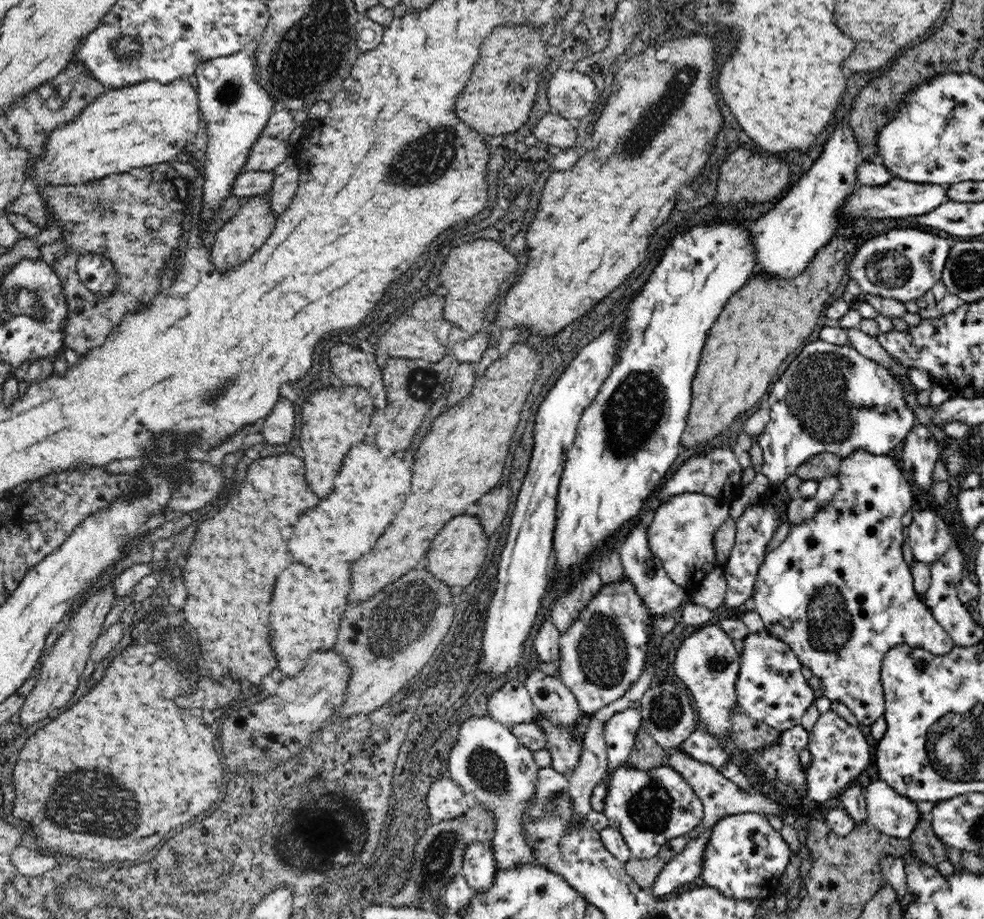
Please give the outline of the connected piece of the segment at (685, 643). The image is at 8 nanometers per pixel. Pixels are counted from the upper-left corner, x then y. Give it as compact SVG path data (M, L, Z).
M717 625L701 627L681 638L677 648L673 667L676 676L686 685L692 694L695 706L695 724L707 730L718 744L726 749L730 739L730 710L738 706L736 680L740 670L740 654L736 651L732 639Z

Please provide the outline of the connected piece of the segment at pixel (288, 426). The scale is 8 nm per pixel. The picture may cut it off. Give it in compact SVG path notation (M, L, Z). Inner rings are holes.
M281 397L270 412L261 422L260 434L264 443L271 445L288 444L294 436L296 428L296 412L292 401Z

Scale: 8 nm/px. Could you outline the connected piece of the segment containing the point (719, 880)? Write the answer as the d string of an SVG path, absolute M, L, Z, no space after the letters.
M754 811L723 816L712 829L701 862L705 886L736 900L764 900L780 891L778 880L787 870L792 851L768 819Z

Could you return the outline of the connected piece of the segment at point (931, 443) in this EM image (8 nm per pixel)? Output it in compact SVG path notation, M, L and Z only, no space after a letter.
M922 424L914 426L906 435L900 462L903 472L913 486L930 492L938 458L936 437L928 427Z

